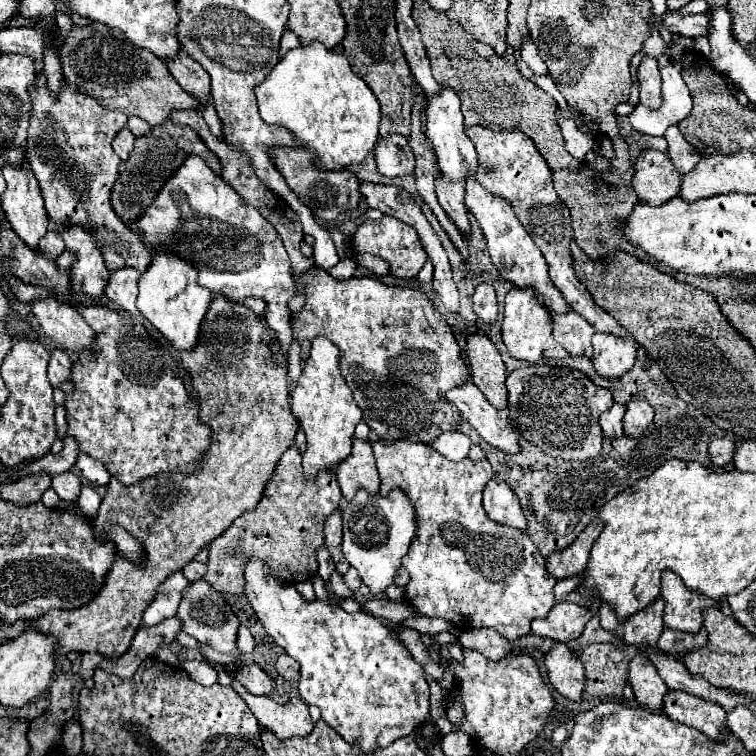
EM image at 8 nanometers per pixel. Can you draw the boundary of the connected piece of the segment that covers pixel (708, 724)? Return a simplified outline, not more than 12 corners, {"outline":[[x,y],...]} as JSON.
{"outline":[[666,693],[664,713],[724,743],[732,733],[720,705]]}

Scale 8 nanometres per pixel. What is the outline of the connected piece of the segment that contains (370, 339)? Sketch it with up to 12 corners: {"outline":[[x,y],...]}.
{"outline":[[292,273],[314,337],[382,441],[462,423],[452,327],[416,287]]}

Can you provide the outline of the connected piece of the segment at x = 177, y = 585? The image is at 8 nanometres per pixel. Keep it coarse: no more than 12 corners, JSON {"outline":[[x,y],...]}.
{"outline":[[174,571],[142,613],[142,625],[158,625],[178,613],[190,581]]}

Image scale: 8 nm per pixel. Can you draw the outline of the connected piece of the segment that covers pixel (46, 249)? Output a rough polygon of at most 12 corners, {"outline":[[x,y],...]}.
{"outline":[[54,229],[40,241],[40,251],[56,259],[64,241]]}

